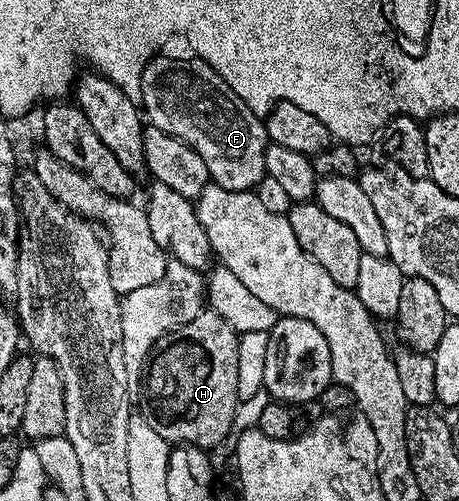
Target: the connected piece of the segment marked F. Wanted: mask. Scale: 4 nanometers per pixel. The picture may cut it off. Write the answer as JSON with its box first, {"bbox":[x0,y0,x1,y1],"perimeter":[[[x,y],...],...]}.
{"bbox":[140,57,268,191],"perimeter":[[[155,57],[147,63],[140,80],[140,107],[149,126],[159,127],[164,133],[174,135],[184,141],[208,165],[208,173],[213,186],[229,191],[248,191],[258,186],[266,174],[264,153],[268,146],[265,122],[238,94],[230,88],[228,81],[216,73],[209,65],[197,57],[190,59],[162,59]]]}

